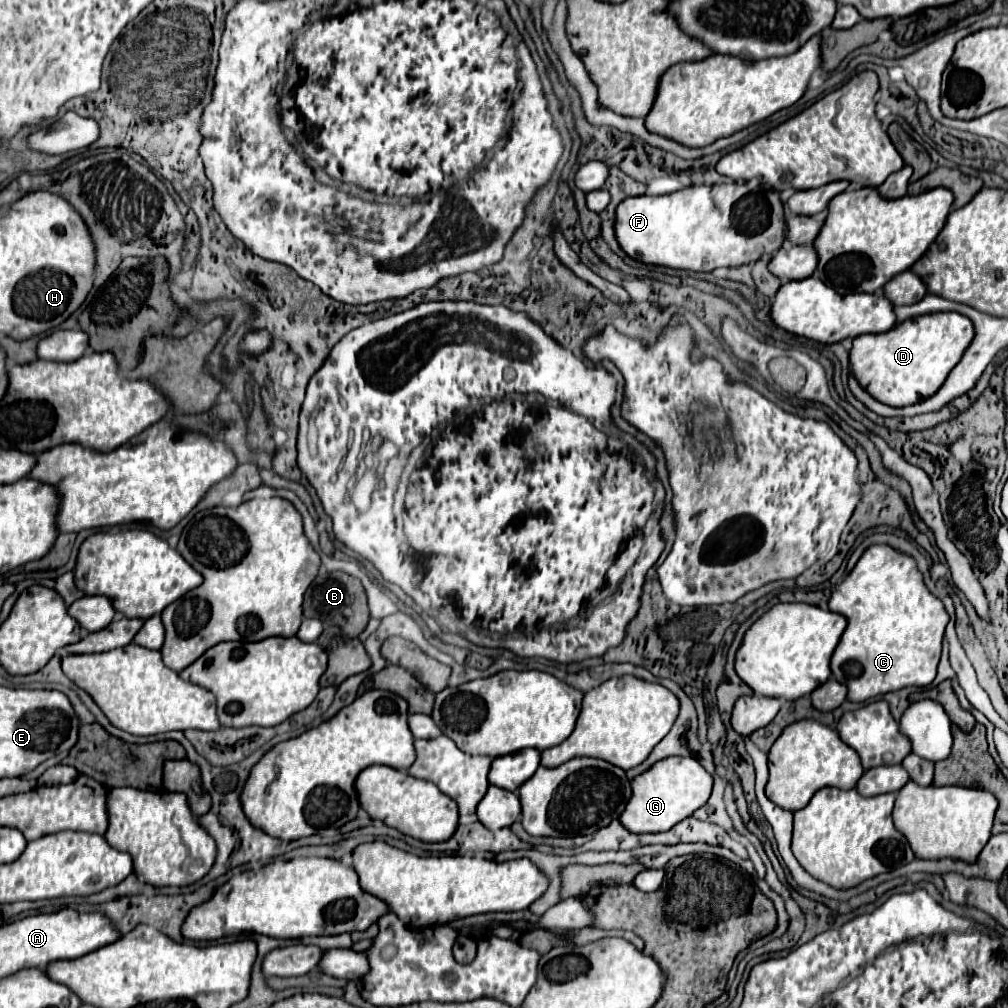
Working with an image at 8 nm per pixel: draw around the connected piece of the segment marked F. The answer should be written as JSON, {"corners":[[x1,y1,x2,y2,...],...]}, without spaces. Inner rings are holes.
{"corners":[[700,185,668,195,628,197,616,207,614,235,620,249,646,265,686,271,738,267,780,249,784,205,778,193,760,185]]}

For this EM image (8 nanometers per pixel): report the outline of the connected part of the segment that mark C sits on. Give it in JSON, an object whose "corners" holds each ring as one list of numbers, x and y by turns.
{"corners":[[888,545,868,547,850,575,834,589,828,601,828,609,844,615,848,621,846,631,842,633,842,639,830,661,832,677,848,687,848,701,860,703,870,697,898,691,902,687,924,687,934,681,948,613,942,601,926,589,916,561,910,555,898,553]]}

